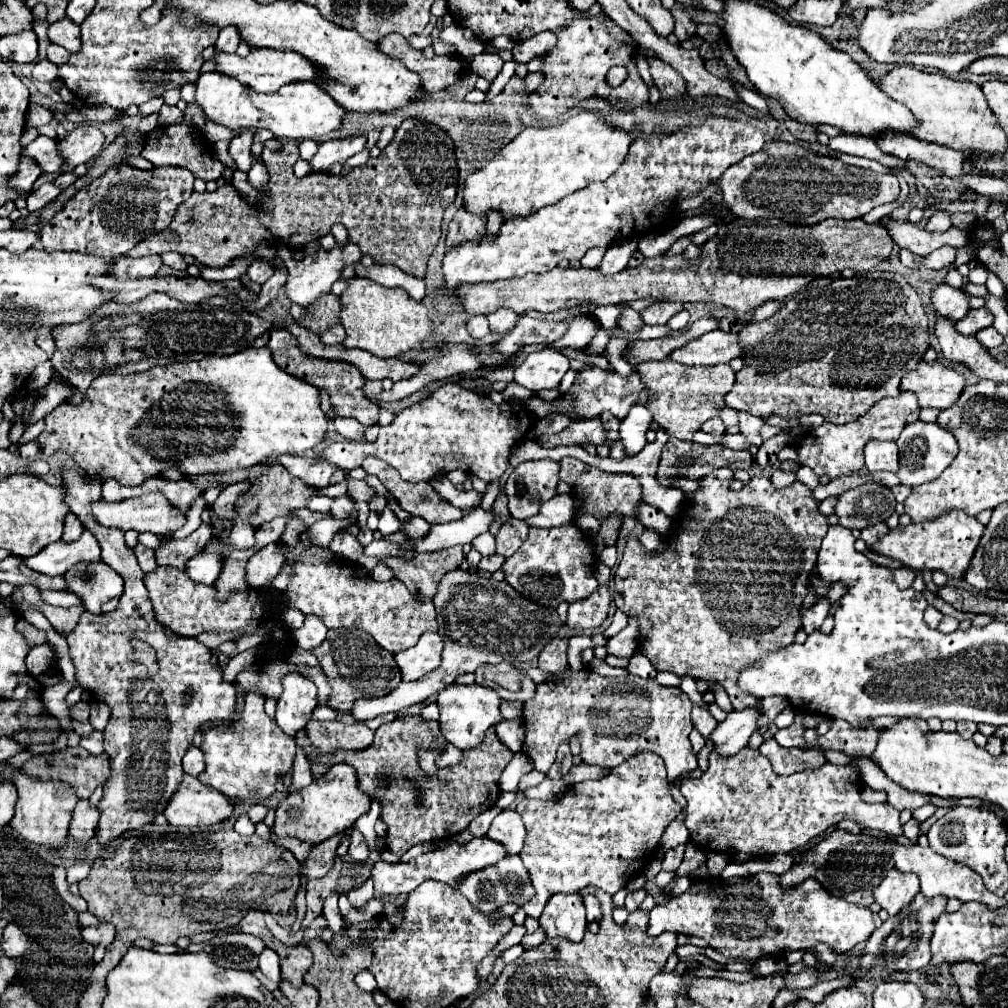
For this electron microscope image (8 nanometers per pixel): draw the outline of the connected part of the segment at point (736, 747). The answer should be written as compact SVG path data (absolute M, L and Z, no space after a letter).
M746 707L742 711L732 711L712 733L712 741L722 757L738 753L748 745L750 735L758 729L758 719L762 717L760 707Z

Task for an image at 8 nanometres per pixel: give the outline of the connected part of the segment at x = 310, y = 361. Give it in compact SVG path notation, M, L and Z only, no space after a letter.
M274 329L274 331L268 331L266 335L262 335L254 347L270 347L272 351L272 357L276 361L276 365L280 369L284 369L286 373L310 383L310 385L316 385L318 389L326 389L330 393L330 401L332 401L332 407L334 407L334 413L340 415L340 417L354 417L358 419L362 425L374 425L378 423L378 405L372 403L368 397L364 397L364 375L352 365L352 363L346 363L346 361L330 361L330 359L318 359L318 357L312 357L312 355L306 355L302 349L300 349L300 343L298 339L288 331L288 329Z

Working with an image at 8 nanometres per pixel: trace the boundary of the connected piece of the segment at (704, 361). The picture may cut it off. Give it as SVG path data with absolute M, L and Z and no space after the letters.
M710 331L702 337L692 339L688 345L674 349L668 359L682 365L718 365L728 363L734 357L740 357L742 349L738 345L736 333Z

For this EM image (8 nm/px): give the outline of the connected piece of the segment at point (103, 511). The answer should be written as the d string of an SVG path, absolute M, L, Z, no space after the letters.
M154 491L154 493L146 493L146 495L140 495L140 497L132 497L132 499L126 499L126 501L118 501L118 503L108 503L108 501L94 501L90 503L90 511L92 511L92 517L104 525L104 527L116 527L116 529L122 529L122 531L128 531L128 529L136 529L138 533L142 531L150 531L158 537L164 537L166 533L170 531L176 531L180 529L184 523L186 523L186 515L182 511L178 511L178 507L174 507L166 495L162 495L160 491Z

